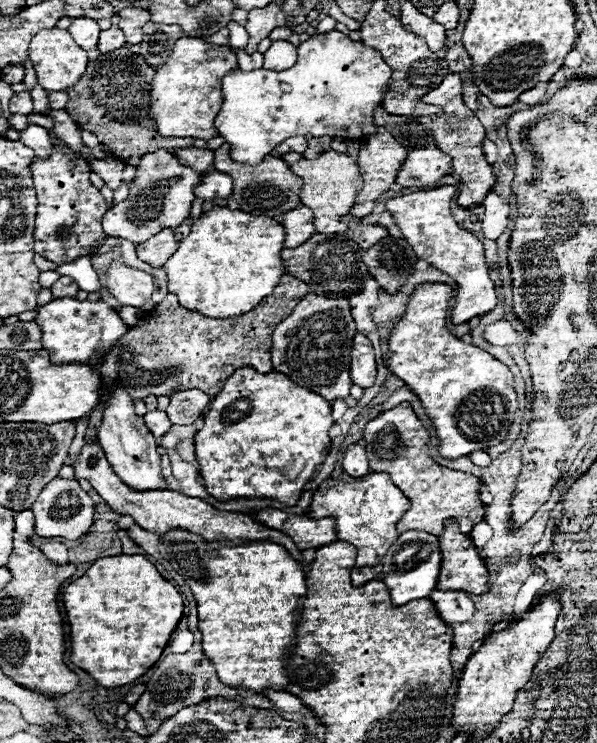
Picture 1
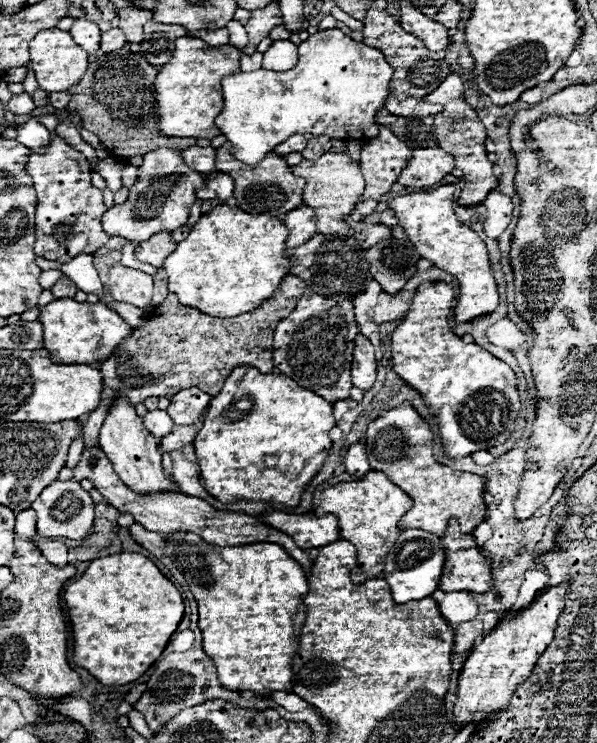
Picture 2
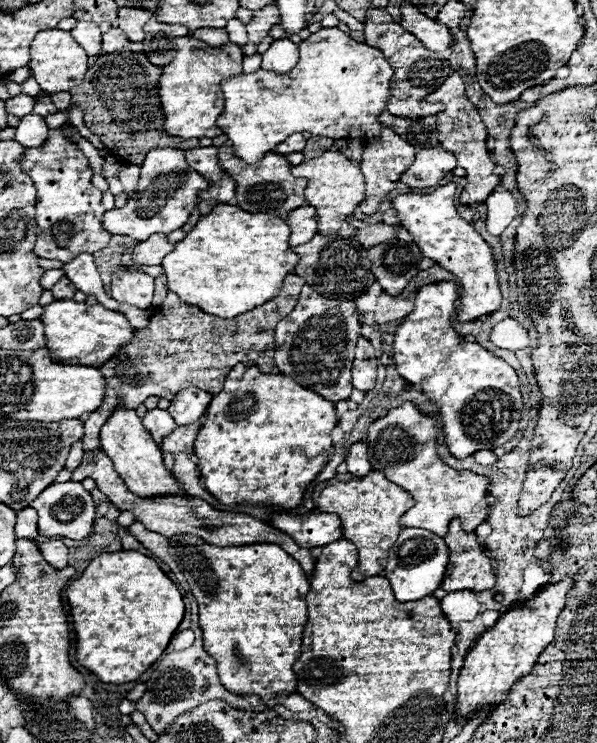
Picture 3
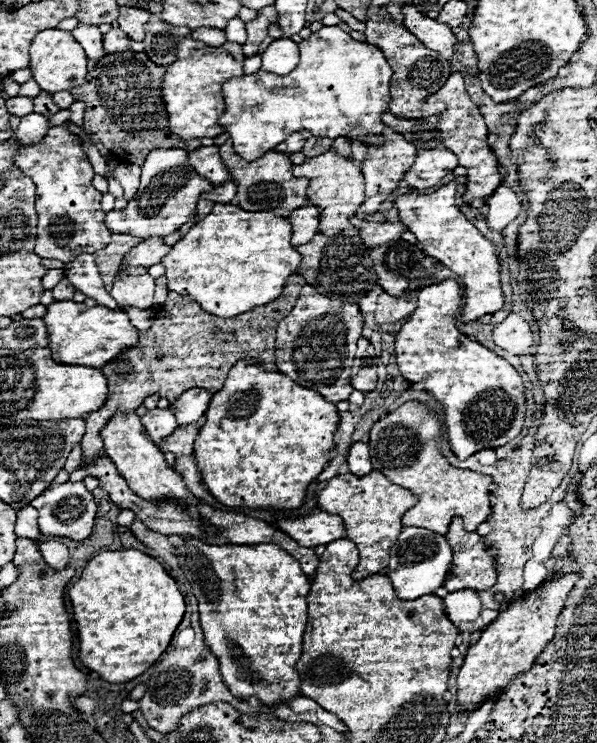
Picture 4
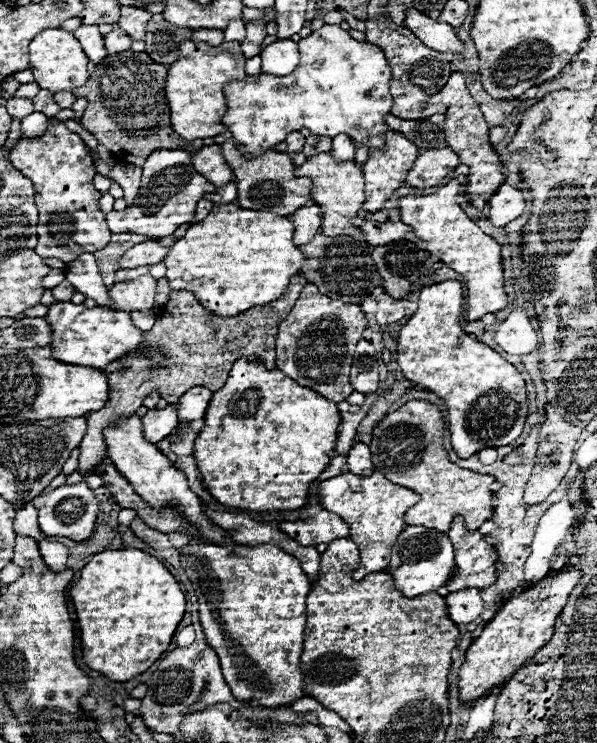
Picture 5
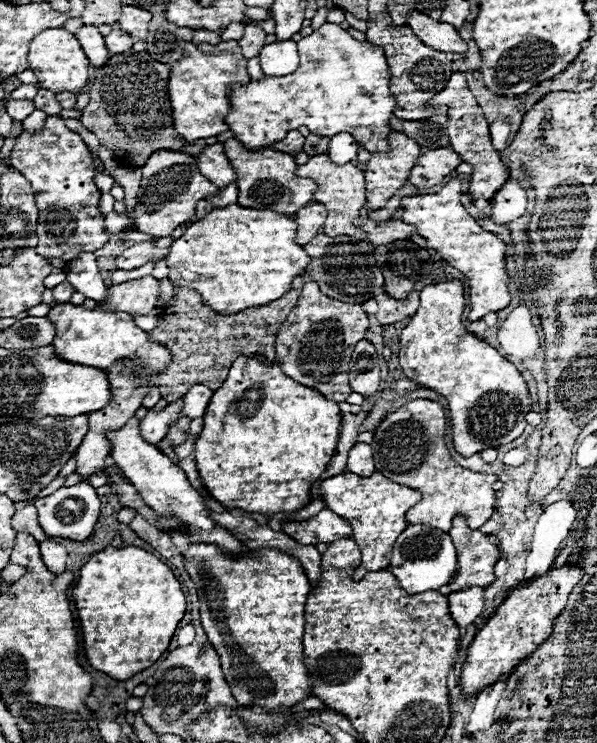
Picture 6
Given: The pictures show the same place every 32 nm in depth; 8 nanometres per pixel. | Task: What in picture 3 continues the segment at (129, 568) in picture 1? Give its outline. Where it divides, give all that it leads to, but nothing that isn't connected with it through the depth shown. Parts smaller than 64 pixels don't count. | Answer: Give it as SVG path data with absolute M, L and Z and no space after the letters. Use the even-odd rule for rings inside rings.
M136 550L104 552L66 588L76 630L76 660L102 682L126 684L144 674L166 650L182 622L184 600L178 586L148 556Z

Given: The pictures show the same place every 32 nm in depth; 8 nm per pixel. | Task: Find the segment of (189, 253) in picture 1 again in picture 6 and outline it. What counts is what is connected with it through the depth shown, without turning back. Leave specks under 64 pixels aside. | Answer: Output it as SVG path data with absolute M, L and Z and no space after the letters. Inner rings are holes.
M244 206L214 208L208 216L194 222L184 236L172 242L166 262L170 266L170 280L176 286L194 288L202 294L202 300L212 310L222 314L234 314L252 306L264 306L270 300L278 300L292 288L292 280L306 272L310 256L296 244L296 220L288 214L274 210L254 210Z

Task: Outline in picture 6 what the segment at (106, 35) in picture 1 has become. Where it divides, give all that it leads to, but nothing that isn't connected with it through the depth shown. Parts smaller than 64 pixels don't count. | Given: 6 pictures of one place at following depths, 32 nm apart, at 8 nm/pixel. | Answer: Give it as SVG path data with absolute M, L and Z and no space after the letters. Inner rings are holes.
M112 30L106 36L106 48L110 50L110 54L122 54L128 52L134 44L134 38L130 38L130 34L122 32L122 30Z

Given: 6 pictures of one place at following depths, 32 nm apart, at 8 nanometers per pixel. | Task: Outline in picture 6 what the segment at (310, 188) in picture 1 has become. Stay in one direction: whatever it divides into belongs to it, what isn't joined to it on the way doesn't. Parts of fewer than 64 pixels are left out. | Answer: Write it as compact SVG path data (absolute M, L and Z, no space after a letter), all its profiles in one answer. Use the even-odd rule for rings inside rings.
M316 154L306 164L298 166L296 174L300 178L310 178L318 184L318 190L314 192L314 200L324 204L326 210L328 210L328 218L326 218L326 224L324 224L324 234L328 234L328 236L346 234L346 236L352 236L352 238L358 238L358 240L366 240L364 230L358 230L352 224L354 218L360 216L360 210L366 202L364 172L360 168L356 168L354 164L342 164L340 166L340 164L334 164L326 154Z

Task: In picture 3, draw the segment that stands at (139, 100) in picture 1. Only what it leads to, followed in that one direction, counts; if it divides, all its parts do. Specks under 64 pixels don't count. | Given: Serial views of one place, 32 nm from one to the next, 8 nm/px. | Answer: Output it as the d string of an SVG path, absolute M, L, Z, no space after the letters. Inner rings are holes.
M118 52L102 54L92 68L88 68L86 78L80 86L70 90L74 102L84 110L86 128L96 134L102 144L118 158L138 158L136 164L144 162L144 156L154 148L178 148L190 150L198 144L186 142L178 136L168 136L164 130L164 114L158 98L158 82L162 76L162 66L154 66L142 52ZM152 82L152 84L144 84ZM150 124L148 130L144 126Z

